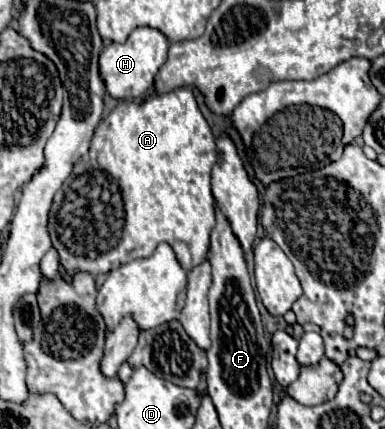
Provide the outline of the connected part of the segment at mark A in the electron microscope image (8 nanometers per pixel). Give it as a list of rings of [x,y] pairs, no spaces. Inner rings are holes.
[[[178,88],[174,92],[160,94],[152,100],[122,100],[122,102],[118,102],[118,106],[98,124],[98,128],[92,136],[92,144],[90,144],[88,154],[80,162],[74,164],[72,174],[64,180],[62,188],[54,196],[54,202],[52,202],[52,208],[50,208],[50,218],[48,218],[48,232],[50,232],[50,238],[52,238],[52,246],[58,250],[60,264],[66,268],[66,272],[70,276],[74,276],[76,272],[88,272],[88,274],[98,278],[102,274],[108,274],[108,272],[116,270],[118,266],[122,266],[126,262],[150,256],[160,242],[166,242],[166,244],[172,246],[174,254],[178,256],[180,266],[186,272],[190,272],[196,264],[202,264],[206,260],[208,248],[210,248],[210,232],[216,224],[214,198],[212,198],[212,192],[210,192],[210,172],[212,172],[214,164],[216,164],[216,138],[214,138],[208,122],[204,120],[202,112],[198,108],[198,102],[194,98],[194,92],[190,88]]]

